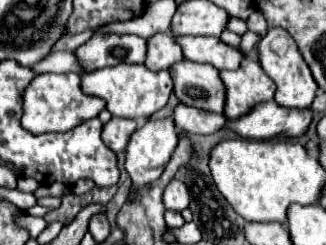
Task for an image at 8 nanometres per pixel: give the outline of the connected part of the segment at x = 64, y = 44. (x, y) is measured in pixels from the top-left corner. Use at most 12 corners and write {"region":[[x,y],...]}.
{"region":[[88,29],[76,35],[66,35],[59,39],[51,52],[74,51],[86,43],[94,34]]}

